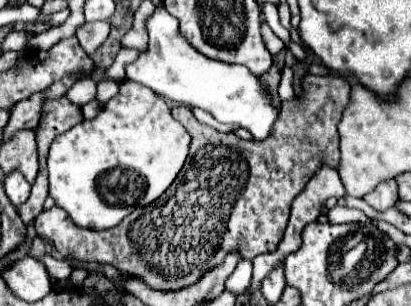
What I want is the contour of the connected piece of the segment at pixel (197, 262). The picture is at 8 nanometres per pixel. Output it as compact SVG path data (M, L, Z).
M307 74L303 80L303 92L303 98L283 102L279 118L273 124L269 138L263 142L245 142L235 134L221 134L215 128L201 124L189 106L171 108L173 118L179 120L191 134L191 150L181 174L161 198L145 208L133 210L121 224L101 232L75 226L65 210L53 206L35 218L37 234L49 238L61 256L71 256L79 262L111 264L121 272L137 276L147 286L157 290L179 290L191 286L197 282L197 278L201 278L201 274L205 274L205 270L217 266L217 262L221 262L221 258L225 258L233 246L241 250L241 258L249 260L253 260L257 254L275 252L287 228L293 198L305 188L321 164L337 166L339 162L337 124L341 120L343 108L349 102L351 84L339 76Z

